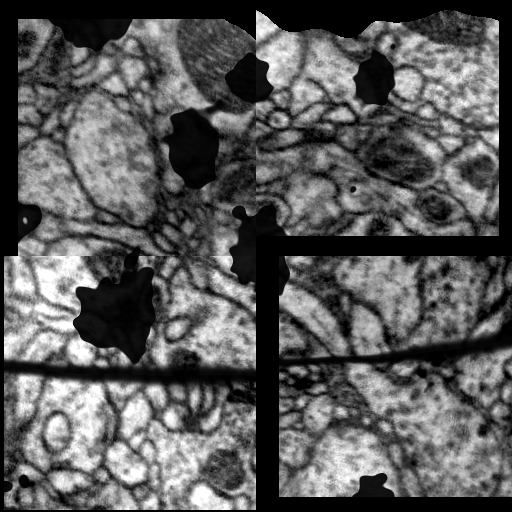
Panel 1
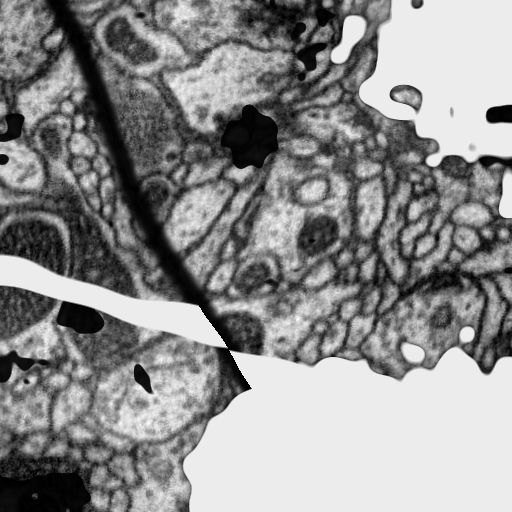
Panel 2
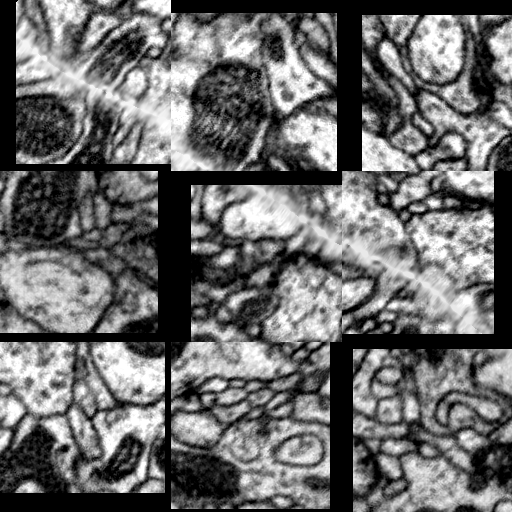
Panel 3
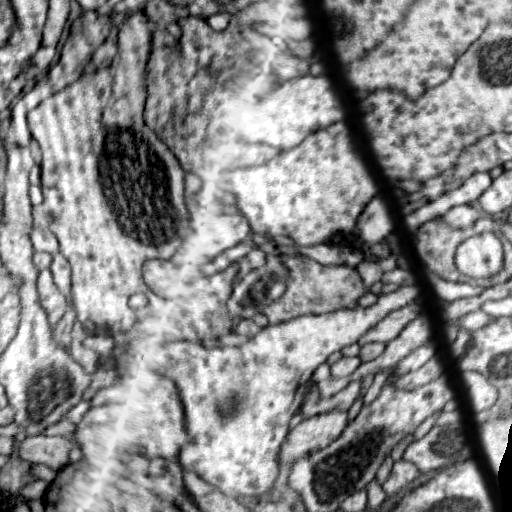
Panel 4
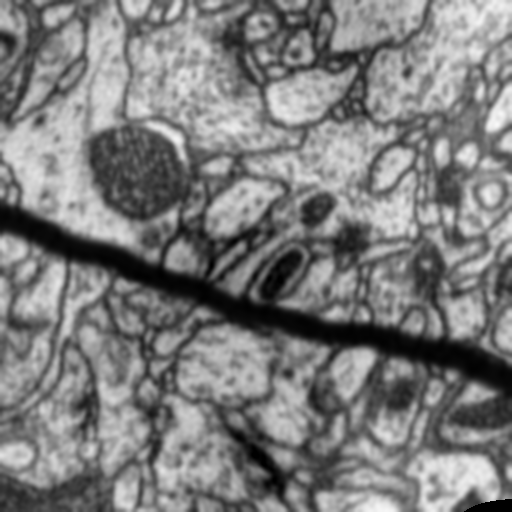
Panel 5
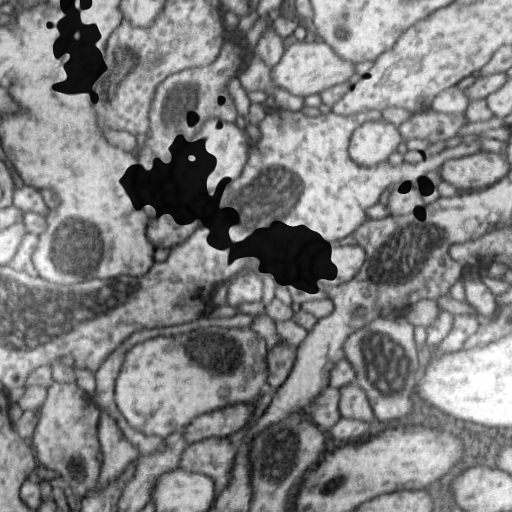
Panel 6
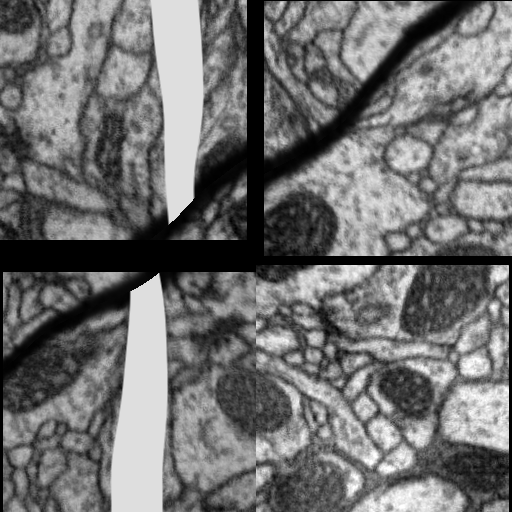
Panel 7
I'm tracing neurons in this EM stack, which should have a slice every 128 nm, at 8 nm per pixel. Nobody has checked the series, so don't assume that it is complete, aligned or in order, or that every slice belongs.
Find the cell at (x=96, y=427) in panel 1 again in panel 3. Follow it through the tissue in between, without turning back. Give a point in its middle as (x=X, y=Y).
(x=240, y=467)

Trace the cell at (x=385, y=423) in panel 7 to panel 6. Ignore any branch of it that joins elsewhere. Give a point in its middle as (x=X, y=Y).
(x=354, y=404)

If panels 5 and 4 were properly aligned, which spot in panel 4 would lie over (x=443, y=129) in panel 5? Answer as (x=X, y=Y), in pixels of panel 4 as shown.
(x=430, y=194)

